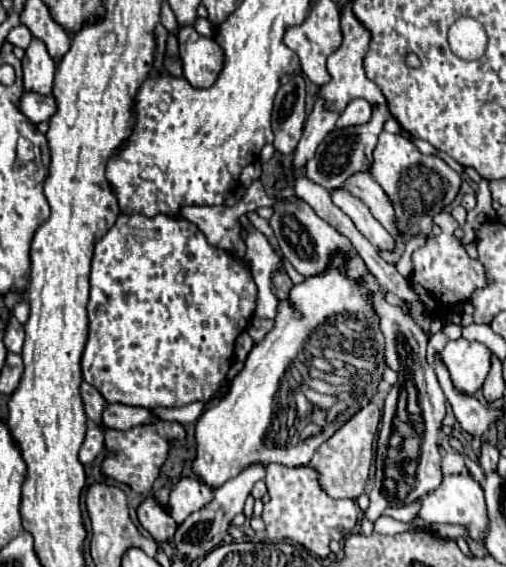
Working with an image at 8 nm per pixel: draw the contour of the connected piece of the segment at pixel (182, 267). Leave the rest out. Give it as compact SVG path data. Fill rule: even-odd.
M120 214L116 224L108 230L108 234L96 244L92 258L92 274L90 274L90 302L88 302L88 318L90 318L90 334L82 354L82 378L92 384L108 404L128 404L128 406L166 406L180 408L190 402L210 404L218 390L226 382L226 374L232 366L234 358L234 342L248 328L250 318L254 316L258 290L250 270L236 256L226 250L210 244L206 236L184 218L166 218L166 214L156 214L154 218L142 218L142 214Z

